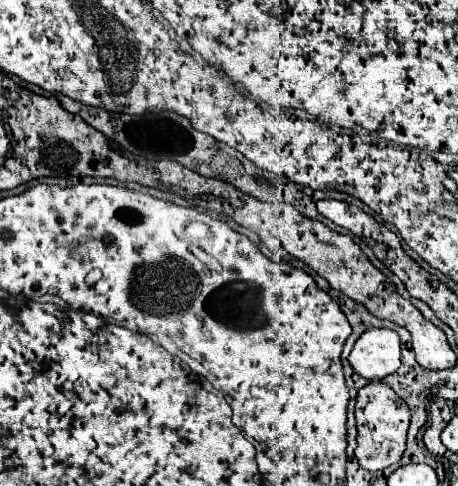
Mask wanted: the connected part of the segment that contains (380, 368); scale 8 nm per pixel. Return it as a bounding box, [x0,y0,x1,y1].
[350,329,400,381]

